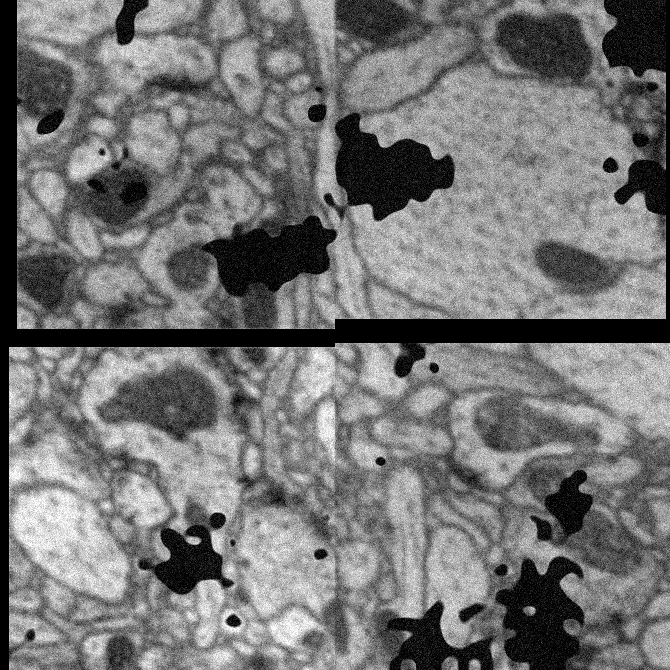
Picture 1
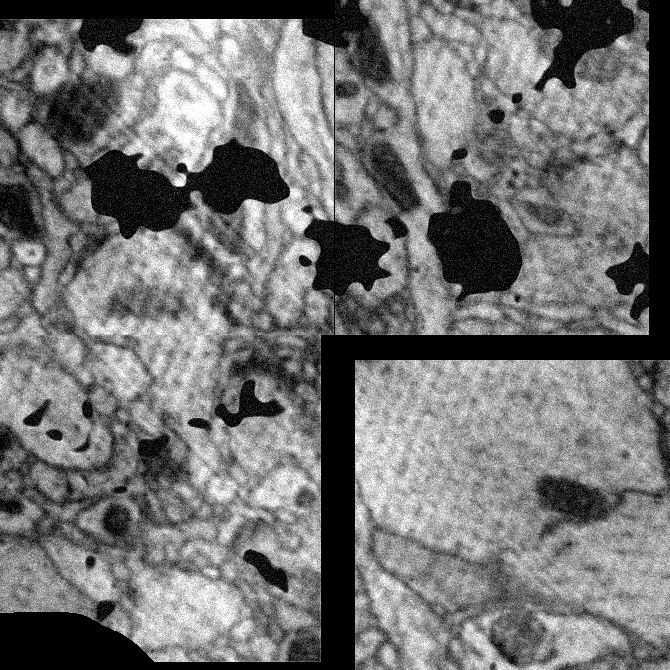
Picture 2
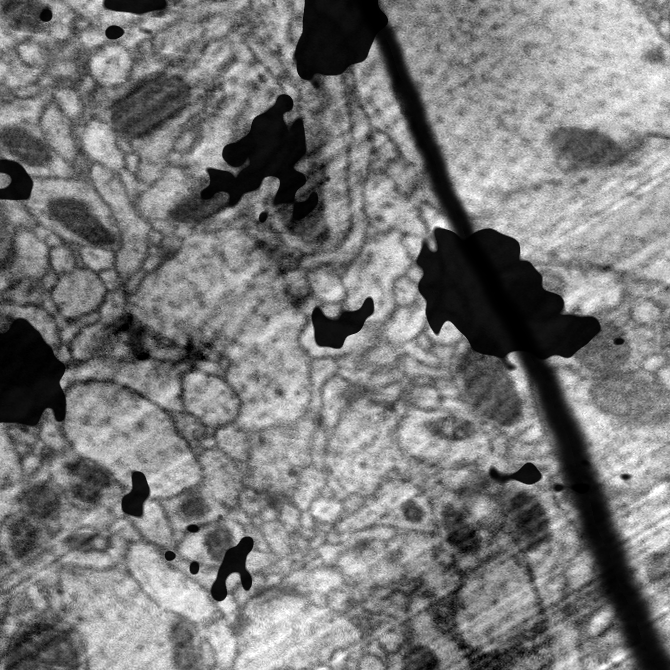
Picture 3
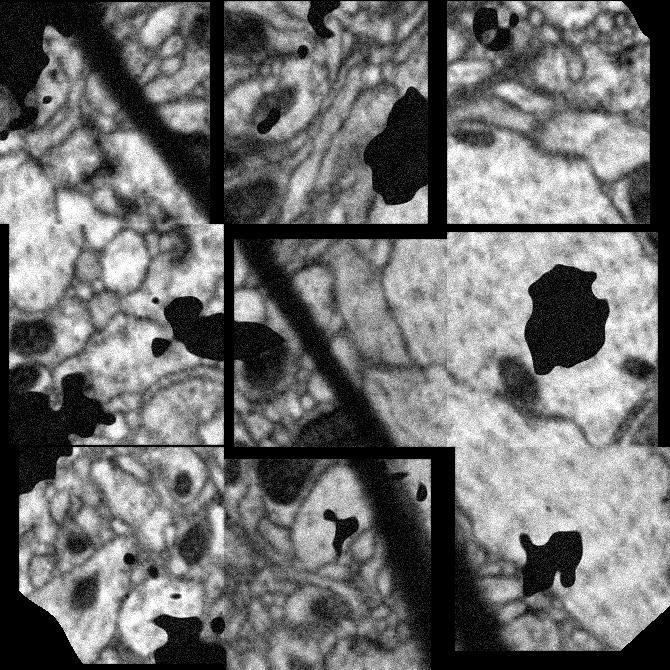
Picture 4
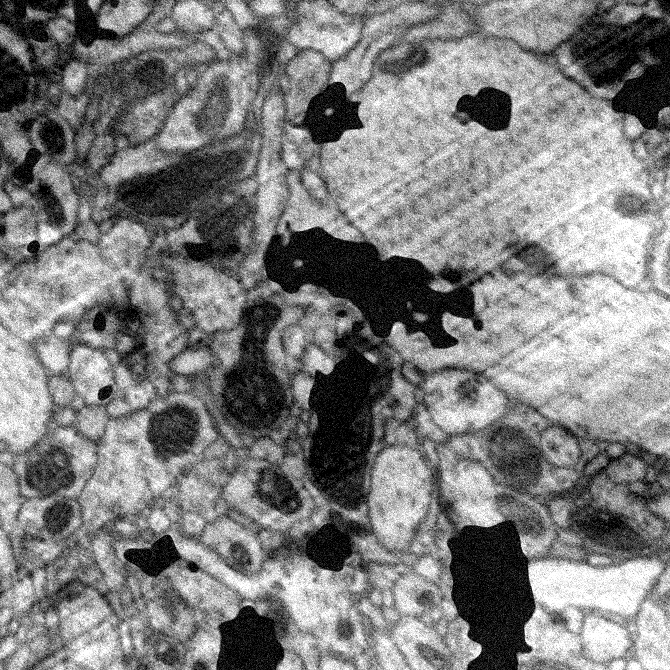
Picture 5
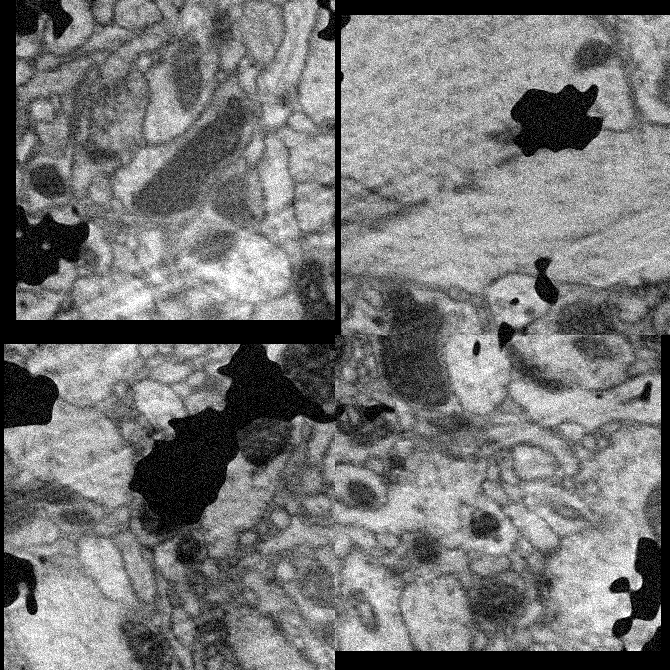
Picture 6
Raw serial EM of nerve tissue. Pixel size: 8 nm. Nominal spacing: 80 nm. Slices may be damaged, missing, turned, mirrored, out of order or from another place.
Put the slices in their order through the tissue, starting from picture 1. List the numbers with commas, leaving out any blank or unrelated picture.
1, 2, 3, 4, 5, 6

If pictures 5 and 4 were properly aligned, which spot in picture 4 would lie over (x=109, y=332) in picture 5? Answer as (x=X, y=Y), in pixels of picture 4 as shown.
(x=163, y=224)

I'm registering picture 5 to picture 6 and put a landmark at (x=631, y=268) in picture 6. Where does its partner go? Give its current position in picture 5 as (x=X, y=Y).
(x=576, y=413)

